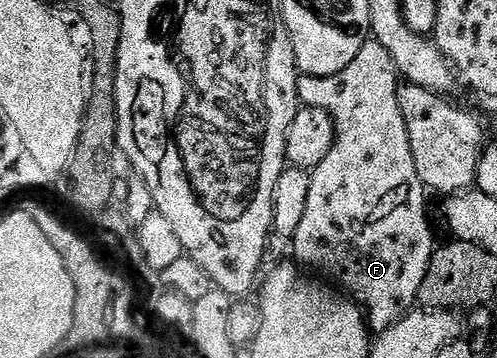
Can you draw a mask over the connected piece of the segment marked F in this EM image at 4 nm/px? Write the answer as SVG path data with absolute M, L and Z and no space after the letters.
M367 41L360 53L356 53L356 61L352 61L348 69L340 69L340 73L328 77L299 74L298 77L299 104L327 111L334 122L334 144L328 149L328 157L310 172L308 203L292 240L294 255L303 268L323 271L328 278L335 279L364 312L369 330L374 333L395 327L415 310L420 285L436 250L434 235L426 220L428 191L416 173L408 125L404 125L404 113L400 113L399 86L396 65L392 57L388 57L388 49L377 41Z

